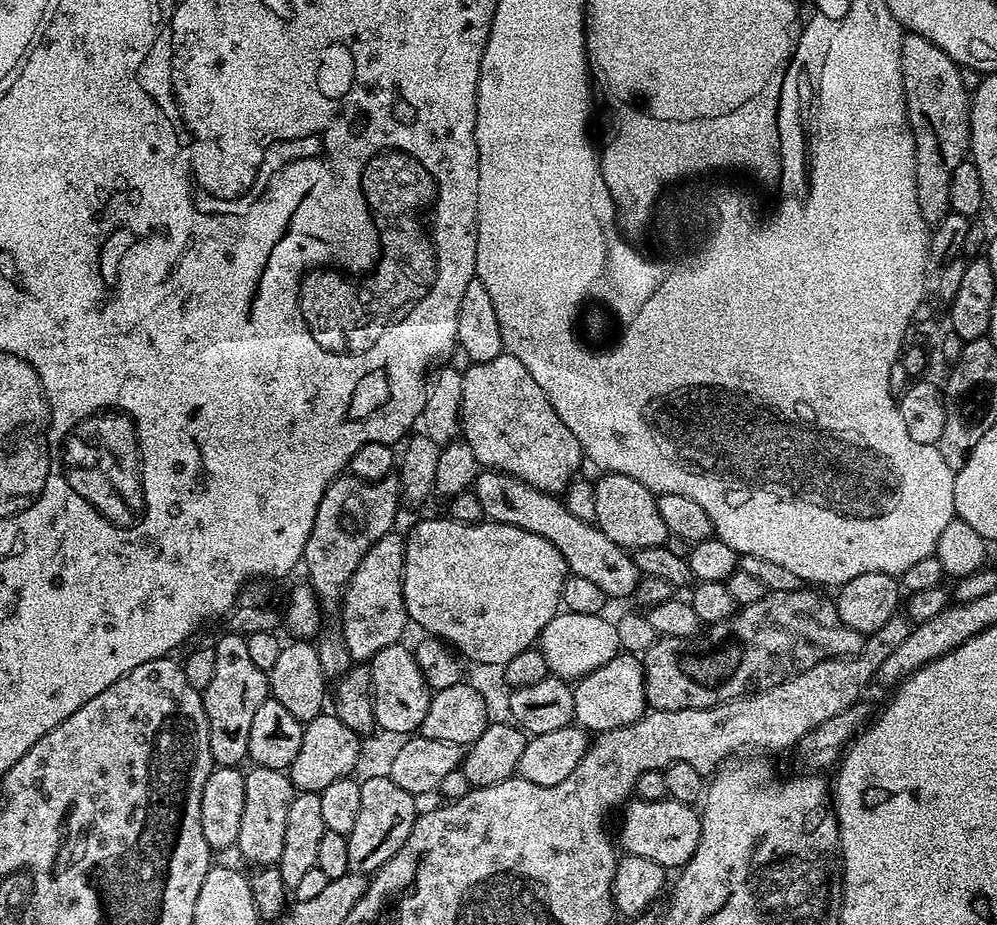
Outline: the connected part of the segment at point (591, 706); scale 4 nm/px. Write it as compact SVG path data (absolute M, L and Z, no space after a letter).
M621 651L610 662L598 666L588 676L575 681L574 720L589 734L609 732L618 726L626 726L640 719L646 711L644 698L644 666L639 655Z

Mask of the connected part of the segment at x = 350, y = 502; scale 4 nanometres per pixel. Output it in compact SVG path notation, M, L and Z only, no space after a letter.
M341 474L322 494L322 502L318 502L318 514L314 514L314 526L310 530L310 538L306 538L306 550L302 561L303 567L308 567L307 583L321 601L339 601L348 587L354 570L358 570L358 562L366 558L366 552L386 533L393 531L396 525L396 511L402 505L402 493L399 479L395 475L387 476L385 480L359 480L351 474Z

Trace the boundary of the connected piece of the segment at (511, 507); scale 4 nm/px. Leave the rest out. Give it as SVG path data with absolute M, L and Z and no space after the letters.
M491 470L481 471L476 478L474 491L478 502L482 502L485 517L491 523L518 526L522 530L530 530L530 534L546 538L562 554L571 575L595 582L602 594L613 601L635 593L641 578L635 559L625 549L610 542L610 538L606 538L595 523L574 518L567 503L561 502L557 495L539 492L518 478Z

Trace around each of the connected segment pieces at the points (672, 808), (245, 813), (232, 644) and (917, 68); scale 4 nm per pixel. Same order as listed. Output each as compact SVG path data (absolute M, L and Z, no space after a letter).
M632 798L623 805L623 812L618 844L627 855L650 858L650 862L658 862L666 870L676 870L694 854L700 841L700 812L693 805L670 799L646 802Z
M252 766L249 769L244 772L246 800L242 810L242 826L238 829L234 848L252 866L272 866L279 861L282 842L286 842L286 810L290 810L294 795L292 780L287 771L278 768Z
M240 634L231 635L215 641L214 679L202 693L206 722L210 730L210 754L213 761L222 768L234 768L248 760L250 725L254 723L254 713L270 696L268 674L254 666L247 639Z
M908 32L902 42L900 51L902 58L902 82L908 121L916 143L916 185L918 186L918 210L922 218L930 226L935 226L950 210L950 178L952 172L966 159L970 152L972 138L972 114L970 111L970 94L962 86L961 67L955 64L934 42L922 38L918 34Z

